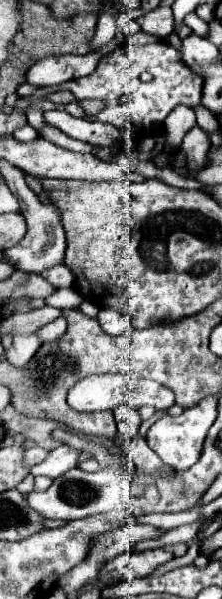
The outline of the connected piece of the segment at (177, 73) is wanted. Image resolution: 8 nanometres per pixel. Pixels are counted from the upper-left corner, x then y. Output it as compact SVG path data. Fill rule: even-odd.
M157 41L157 43L143 45L143 47L135 47L135 45L127 43L127 47L119 47L119 49L111 51L109 55L103 55L97 63L97 69L91 75L81 77L81 79L71 79L71 81L55 85L55 87L43 87L35 95L31 95L27 99L25 97L19 99L17 105L21 109L25 109L25 103L33 101L43 111L63 109L63 111L71 113L73 117L87 117L87 113L81 109L81 101L83 99L99 99L105 103L105 109L99 111L97 115L93 115L91 119L111 123L113 127L117 127L121 131L139 127L139 131L151 133L155 127L161 127L165 123L165 119L173 111L173 107L187 105L193 109L193 107L201 105L201 91L203 91L203 77L197 75L195 71L191 71L181 61L177 49L171 47L169 43ZM141 73L151 73L153 79L141 81L139 79ZM57 91L71 91L75 99L67 105L55 105L53 101L49 101L49 95L57 93Z

